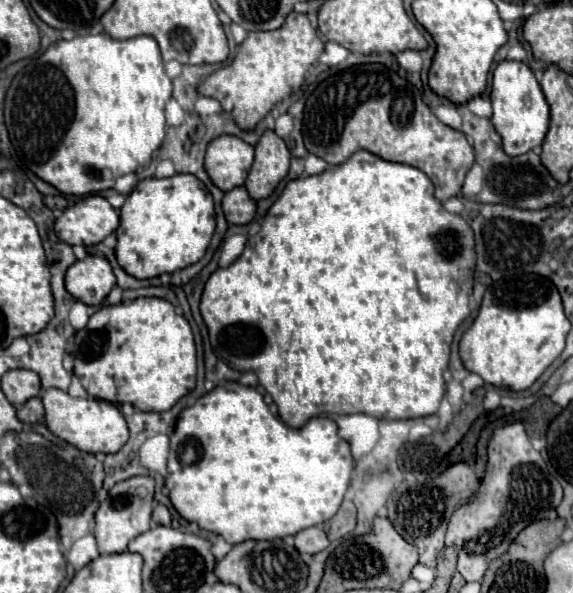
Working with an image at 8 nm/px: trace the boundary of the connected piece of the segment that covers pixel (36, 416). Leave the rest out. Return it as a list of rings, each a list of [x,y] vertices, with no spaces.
[[[32,398],[24,406],[18,406],[18,418],[22,422],[30,422],[30,424],[44,422],[44,406],[42,406],[40,398]]]

